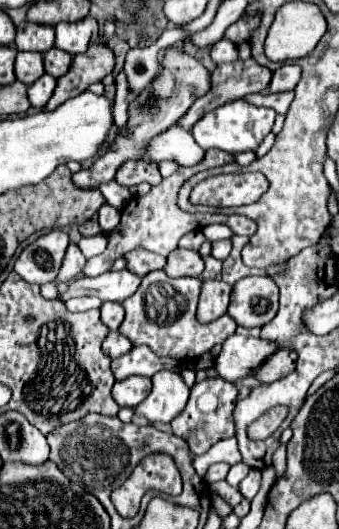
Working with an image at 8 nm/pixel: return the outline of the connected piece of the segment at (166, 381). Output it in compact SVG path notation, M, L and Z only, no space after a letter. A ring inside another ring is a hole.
M158 371L152 385L150 395L136 407L136 415L146 417L150 423L170 423L186 407L190 389L174 371Z

